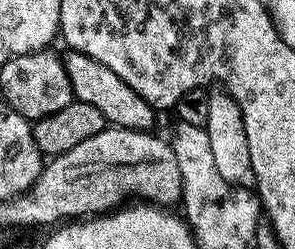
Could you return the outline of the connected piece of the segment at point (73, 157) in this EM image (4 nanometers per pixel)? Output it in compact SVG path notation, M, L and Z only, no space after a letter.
M110 125L95 137L80 141L67 153L53 156L30 188L34 199L34 229L107 212L126 195L136 195L153 206L177 206L182 198L180 169L174 164L173 154L167 151L167 144L165 147L150 134Z

